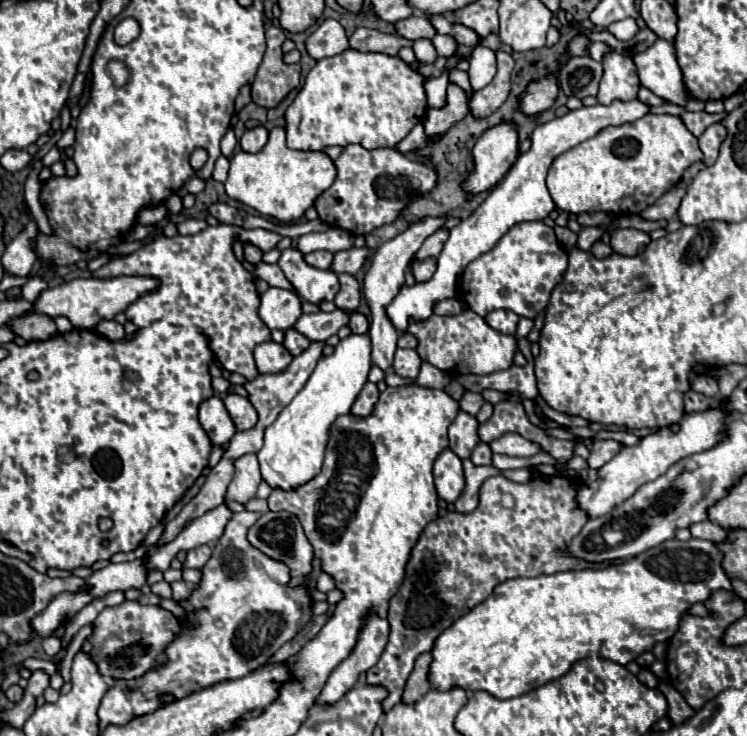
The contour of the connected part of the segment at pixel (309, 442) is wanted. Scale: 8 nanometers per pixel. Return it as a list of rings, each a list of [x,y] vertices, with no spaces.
[[[348,335],[336,345],[330,357],[322,357],[318,361],[304,389],[290,401],[290,405],[282,409],[282,413],[264,433],[264,447],[258,451],[258,461],[262,477],[272,487],[294,489],[318,475],[326,451],[330,423],[334,423],[338,415],[350,413],[358,391],[368,381],[370,367],[372,359],[368,335]]]

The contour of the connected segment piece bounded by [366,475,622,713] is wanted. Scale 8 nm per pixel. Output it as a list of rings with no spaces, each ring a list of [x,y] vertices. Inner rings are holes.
[[[562,475],[554,479],[532,479],[526,485],[504,477],[490,477],[482,483],[480,503],[472,513],[458,515],[458,511],[450,511],[424,527],[406,565],[406,579],[390,601],[388,645],[380,661],[368,669],[366,677],[368,685],[388,689],[388,697],[382,701],[384,713],[400,703],[404,683],[414,669],[416,657],[430,651],[434,639],[450,627],[454,619],[482,603],[496,585],[514,577],[538,577],[542,573],[622,563],[622,559],[618,559],[594,565],[566,553],[570,539],[578,535],[588,521],[588,515],[576,507],[574,495],[576,483]]]

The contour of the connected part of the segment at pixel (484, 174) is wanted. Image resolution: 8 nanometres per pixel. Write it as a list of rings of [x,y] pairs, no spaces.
[[[510,123],[488,129],[472,149],[474,173],[464,183],[470,195],[488,191],[494,187],[518,157],[518,133]]]

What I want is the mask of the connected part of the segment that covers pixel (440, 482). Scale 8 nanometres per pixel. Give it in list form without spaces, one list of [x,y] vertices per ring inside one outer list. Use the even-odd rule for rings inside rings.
[[[444,449],[434,463],[434,485],[438,497],[446,503],[454,503],[464,491],[464,469],[460,457],[452,449]]]

